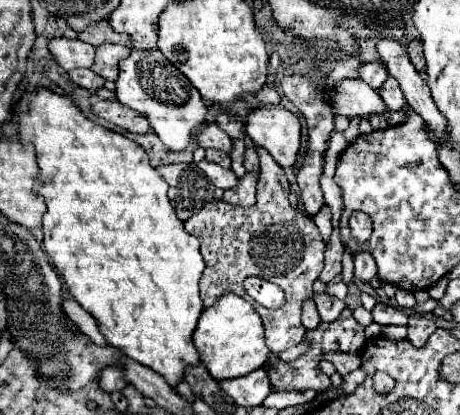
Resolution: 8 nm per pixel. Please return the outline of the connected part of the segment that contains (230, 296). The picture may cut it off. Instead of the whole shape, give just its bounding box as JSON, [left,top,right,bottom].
[193,293,271,381]

